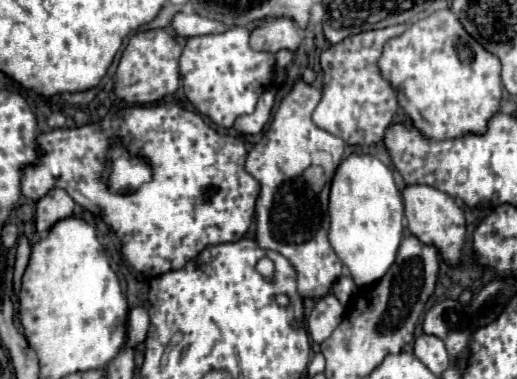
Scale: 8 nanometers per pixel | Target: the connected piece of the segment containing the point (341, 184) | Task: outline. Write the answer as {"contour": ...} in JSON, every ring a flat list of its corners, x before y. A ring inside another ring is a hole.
{"contour":[[350,154,340,162,330,190,328,240,352,274,356,286,374,284,392,266,402,240,402,216,402,196,396,188,392,170,380,158,370,154]]}

